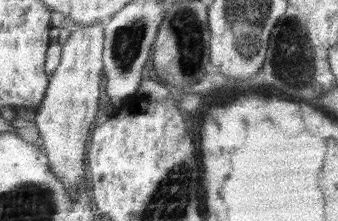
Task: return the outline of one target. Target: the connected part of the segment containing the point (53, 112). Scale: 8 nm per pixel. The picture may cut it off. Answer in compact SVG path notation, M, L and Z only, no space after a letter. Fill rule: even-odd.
M103 24L83 25L72 32L68 43L62 47L61 65L50 79L50 88L41 104L35 110L34 122L43 139L52 171L66 184L70 192L77 195L85 177L85 161L88 160L91 126L98 117L101 104L101 84L105 67L104 42L106 29Z

